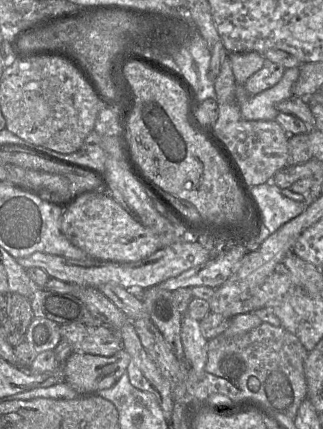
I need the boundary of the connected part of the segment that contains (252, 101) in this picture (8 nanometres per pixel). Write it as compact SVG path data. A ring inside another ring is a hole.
M299 67L288 68L275 86L256 95L248 94L244 86L237 85L235 97L242 118L247 121L275 120L279 114L277 104L293 96L292 87L299 74Z

